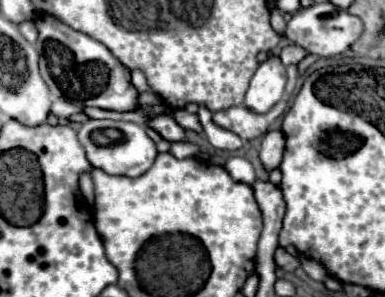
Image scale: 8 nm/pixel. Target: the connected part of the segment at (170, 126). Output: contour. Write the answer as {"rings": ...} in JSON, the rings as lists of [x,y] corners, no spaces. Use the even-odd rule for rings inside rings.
{"rings":[[[164,112],[164,114],[156,114],[156,116],[150,116],[146,120],[146,126],[156,130],[164,140],[172,142],[172,140],[186,140],[184,136],[184,128],[172,118],[172,114]]]}

